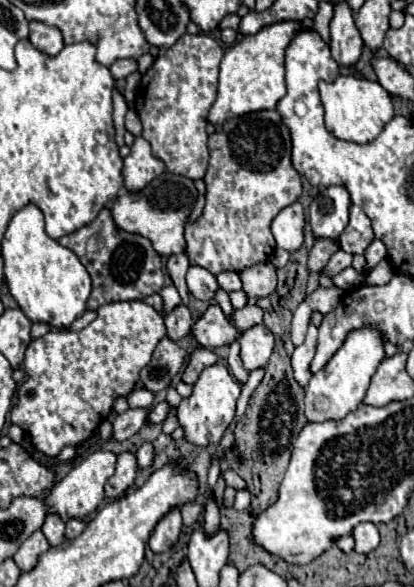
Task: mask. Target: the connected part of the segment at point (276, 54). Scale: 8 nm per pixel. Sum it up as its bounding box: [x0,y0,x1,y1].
[209,21,301,125]

